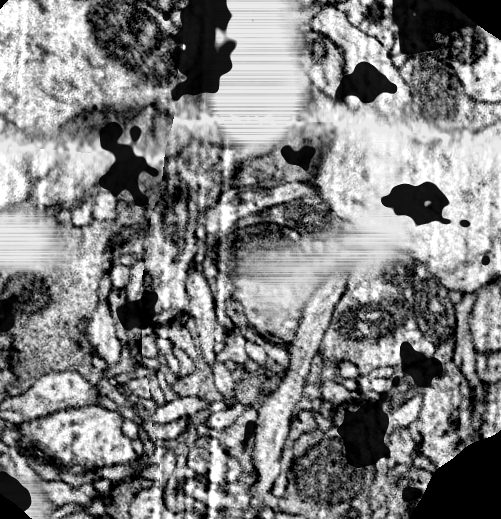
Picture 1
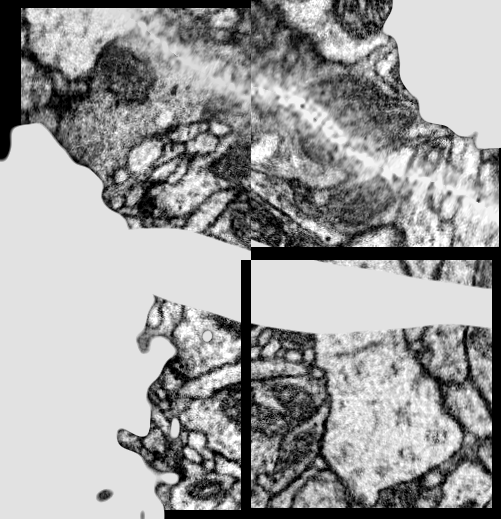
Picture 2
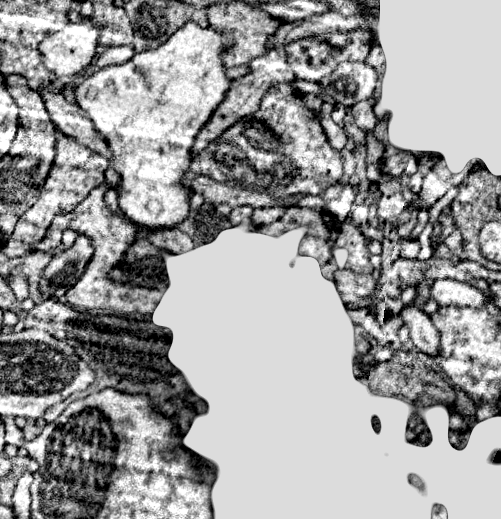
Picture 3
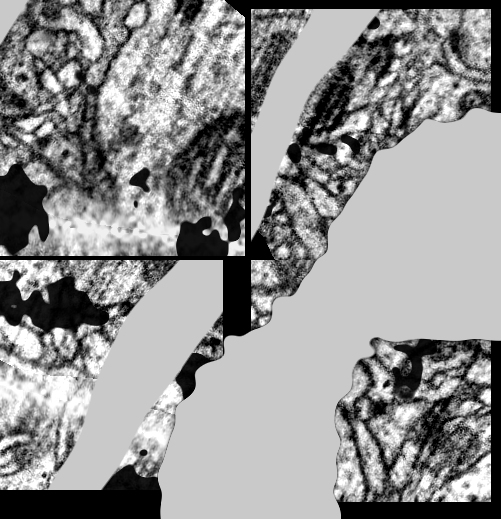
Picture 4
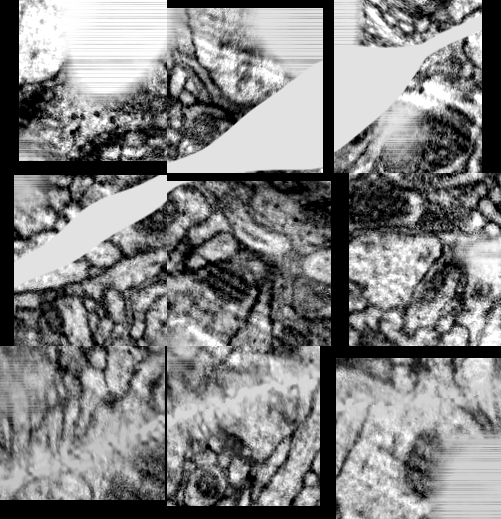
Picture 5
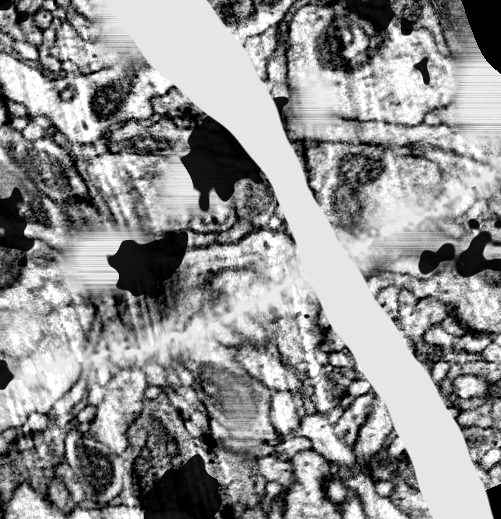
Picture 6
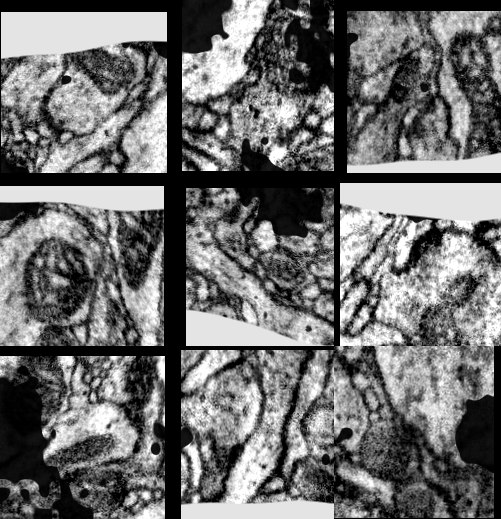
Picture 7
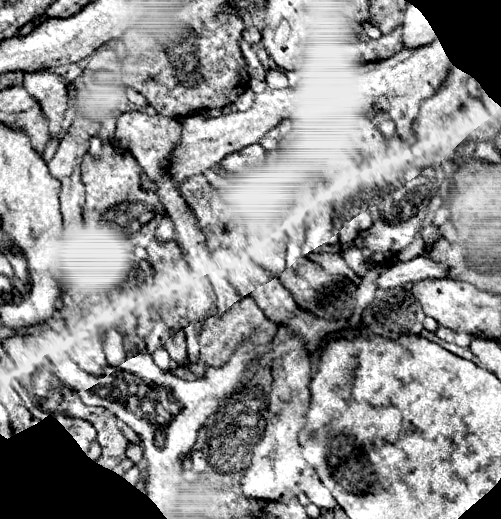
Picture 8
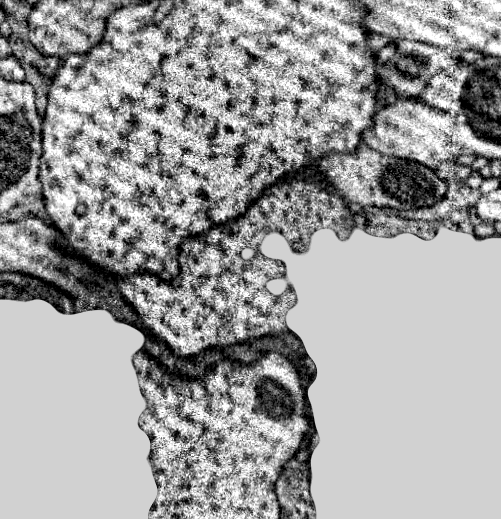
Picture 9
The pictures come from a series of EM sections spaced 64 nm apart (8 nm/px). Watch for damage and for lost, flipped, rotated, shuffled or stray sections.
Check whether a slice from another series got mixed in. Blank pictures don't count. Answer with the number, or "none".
9

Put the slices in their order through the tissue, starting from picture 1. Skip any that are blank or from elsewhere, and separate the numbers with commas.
1, 2, 3, 4, 5, 6, 7, 8

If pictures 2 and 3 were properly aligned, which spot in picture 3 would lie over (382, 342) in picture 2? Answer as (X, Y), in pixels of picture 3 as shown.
(131, 187)

